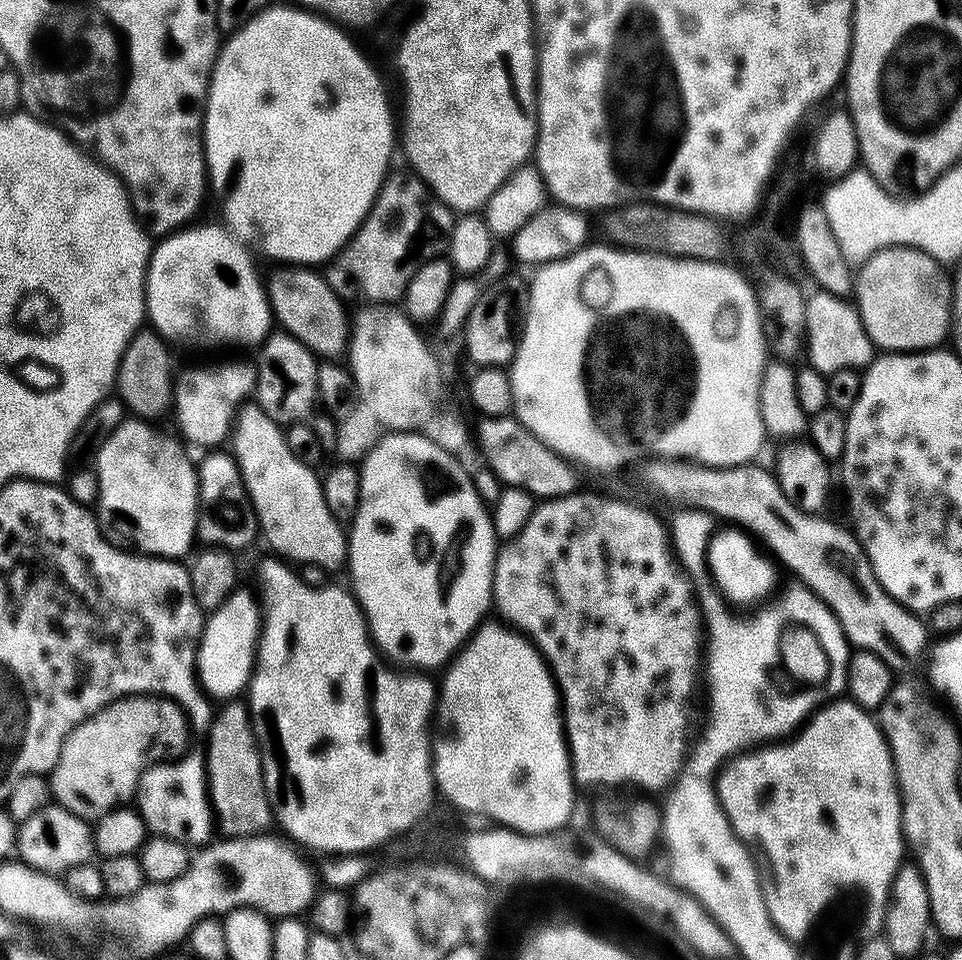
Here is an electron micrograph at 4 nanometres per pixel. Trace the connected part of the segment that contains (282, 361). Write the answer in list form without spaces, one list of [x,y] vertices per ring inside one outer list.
[[[283,330],[273,331],[268,336],[266,343],[259,349],[260,358],[256,361],[256,382],[254,398],[258,407],[269,416],[276,424],[287,426],[299,412],[304,412],[311,406],[313,400],[317,399],[316,367],[317,357],[308,349],[301,346],[296,338]]]

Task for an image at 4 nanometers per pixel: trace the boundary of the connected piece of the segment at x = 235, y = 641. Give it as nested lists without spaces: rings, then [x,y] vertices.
[[[237,590],[224,603],[211,609],[200,633],[200,646],[196,650],[197,669],[216,668],[216,696],[228,702],[247,689],[256,663],[256,650],[262,631],[262,608],[248,592]]]

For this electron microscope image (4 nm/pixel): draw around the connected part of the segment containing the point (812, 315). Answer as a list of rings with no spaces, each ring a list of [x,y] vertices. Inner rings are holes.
[[[823,290],[815,291],[815,293],[814,295],[811,293],[805,301],[808,320],[806,325],[806,356],[808,352],[809,365],[821,374],[831,374],[840,369],[862,368],[870,364],[874,356],[874,345],[864,330],[864,324],[861,322],[857,309],[845,299],[832,296]]]

